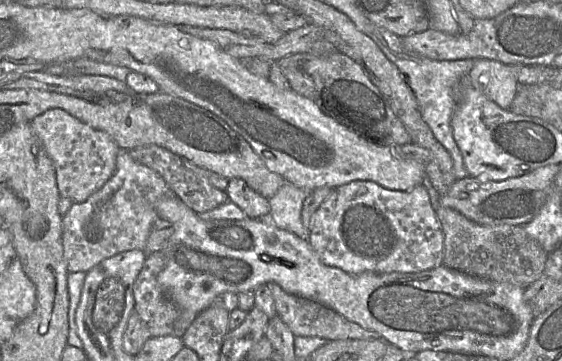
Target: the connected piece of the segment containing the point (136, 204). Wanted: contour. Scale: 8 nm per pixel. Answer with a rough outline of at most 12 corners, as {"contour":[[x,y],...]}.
{"contour":[[120,149],[113,176],[62,217],[68,273],[145,251],[171,193]]}

